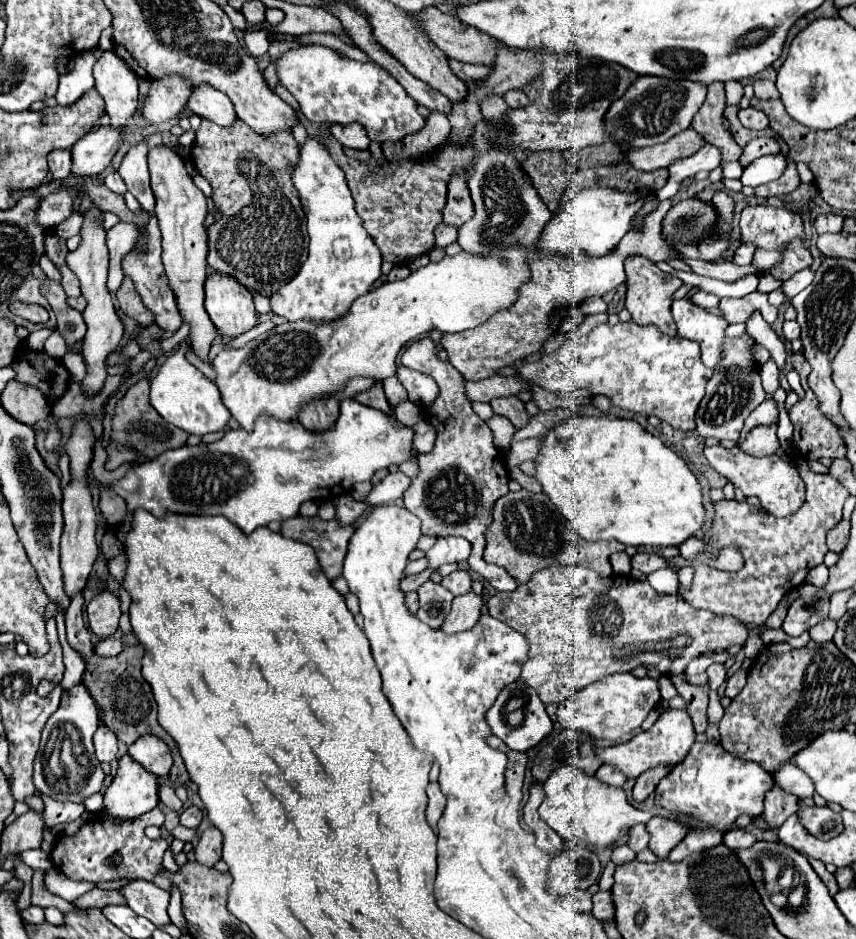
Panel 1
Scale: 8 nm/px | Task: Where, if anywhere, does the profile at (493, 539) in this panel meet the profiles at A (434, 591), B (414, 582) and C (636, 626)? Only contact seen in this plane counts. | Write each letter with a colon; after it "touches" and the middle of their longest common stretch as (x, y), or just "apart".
A: apart
B: apart
C: touches (538, 571)

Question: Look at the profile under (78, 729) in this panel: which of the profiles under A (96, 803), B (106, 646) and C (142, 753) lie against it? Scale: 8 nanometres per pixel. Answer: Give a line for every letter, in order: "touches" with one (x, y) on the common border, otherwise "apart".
A: touches (90, 795)
B: apart
C: apart

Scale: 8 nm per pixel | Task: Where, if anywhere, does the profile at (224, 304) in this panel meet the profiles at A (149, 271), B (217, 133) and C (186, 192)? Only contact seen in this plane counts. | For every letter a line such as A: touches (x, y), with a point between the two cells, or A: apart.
A: apart
B: touches (232, 278)
C: touches (204, 306)

